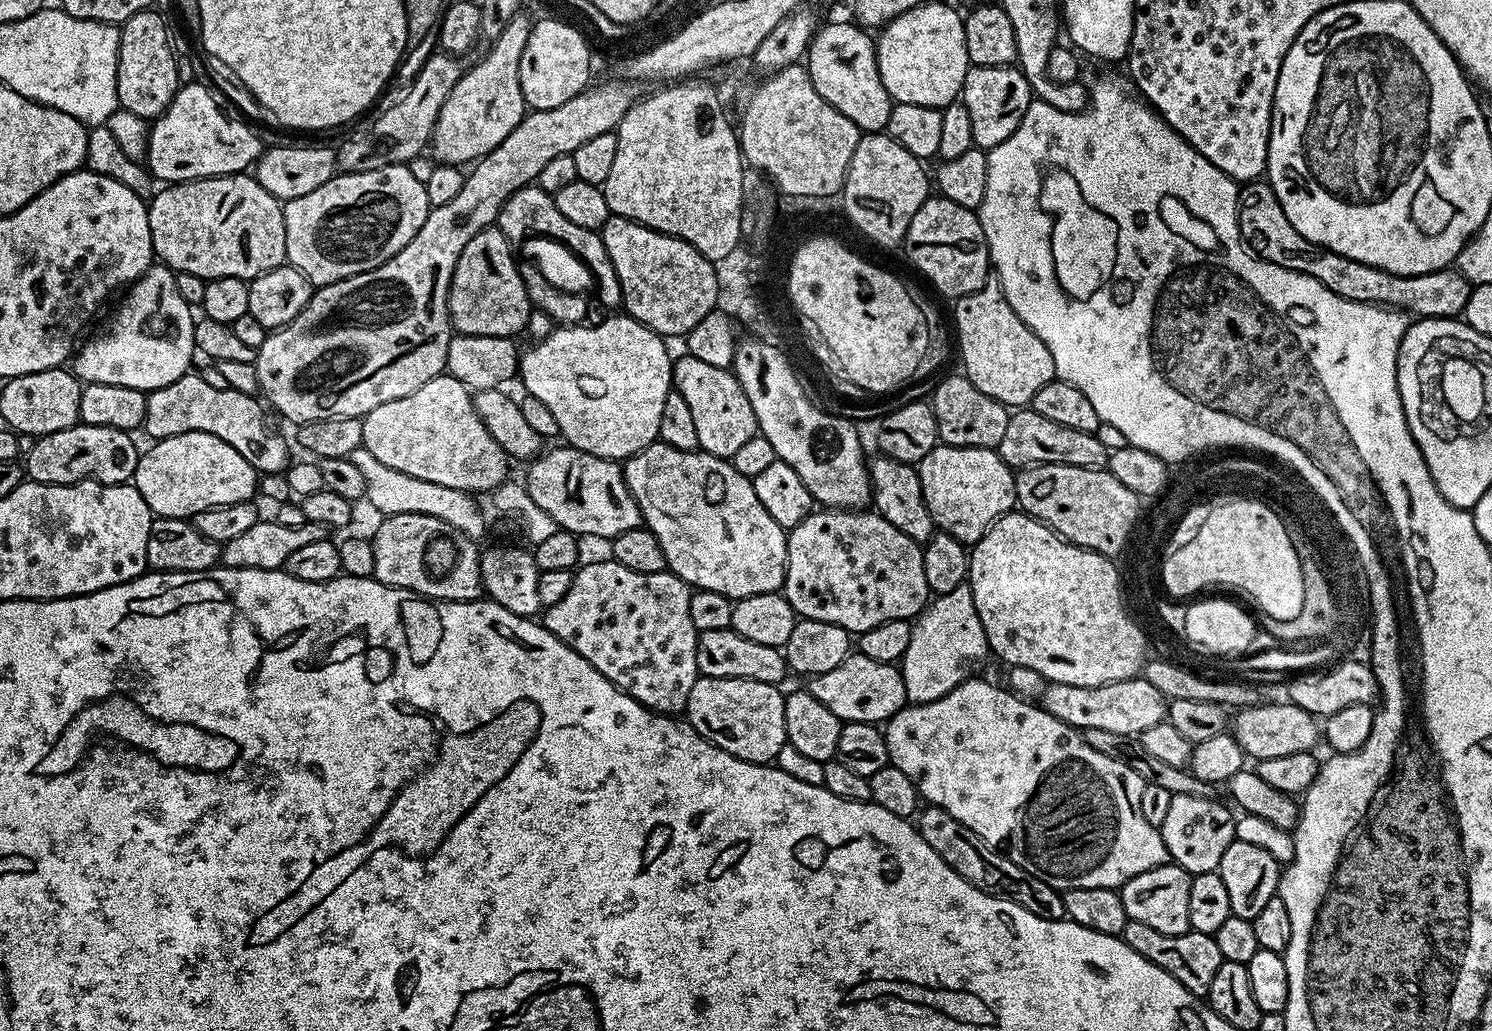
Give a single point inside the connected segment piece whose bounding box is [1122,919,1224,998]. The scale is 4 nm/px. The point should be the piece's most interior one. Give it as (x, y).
(1193, 958)

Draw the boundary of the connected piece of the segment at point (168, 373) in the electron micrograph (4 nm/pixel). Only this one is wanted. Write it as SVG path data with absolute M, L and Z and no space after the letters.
M153 263L152 267L146 270L146 274L142 274L142 278L138 278L123 296L124 301L121 302L120 309L113 314L112 321L105 326L104 332L90 337L85 344L83 341L71 357L72 375L84 384L130 386L130 390L138 390L145 394L162 386L170 386L170 382L178 382L178 378L189 375L191 368L188 367L192 364L192 356L197 355L194 342L196 320L194 315L192 316L193 305L187 304L182 294L178 294L176 273L163 263Z

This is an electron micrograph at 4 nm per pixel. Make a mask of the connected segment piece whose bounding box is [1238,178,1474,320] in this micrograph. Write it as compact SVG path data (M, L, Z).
M1257 178L1240 188L1240 209L1238 210L1240 239L1261 260L1294 270L1322 282L1326 290L1334 290L1350 302L1382 304L1385 308L1403 310L1416 318L1446 320L1463 313L1466 298L1470 298L1474 285L1455 267L1449 266L1421 276L1399 276L1390 274L1378 266L1366 266L1366 262L1354 262L1354 258L1342 258L1298 234L1282 210L1282 202L1274 190L1263 179Z

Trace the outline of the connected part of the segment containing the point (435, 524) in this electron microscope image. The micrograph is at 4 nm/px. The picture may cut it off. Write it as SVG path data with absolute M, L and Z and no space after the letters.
M394 514L379 522L376 536L371 537L375 579L429 600L466 602L481 599L484 587L480 577L481 549L477 541L462 534L462 530L454 530L454 526L442 522L442 518L430 518L430 514Z

